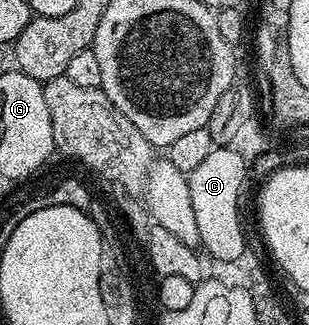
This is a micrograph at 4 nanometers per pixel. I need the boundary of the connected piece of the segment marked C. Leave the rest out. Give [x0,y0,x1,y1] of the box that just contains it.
[188,147,248,261]

